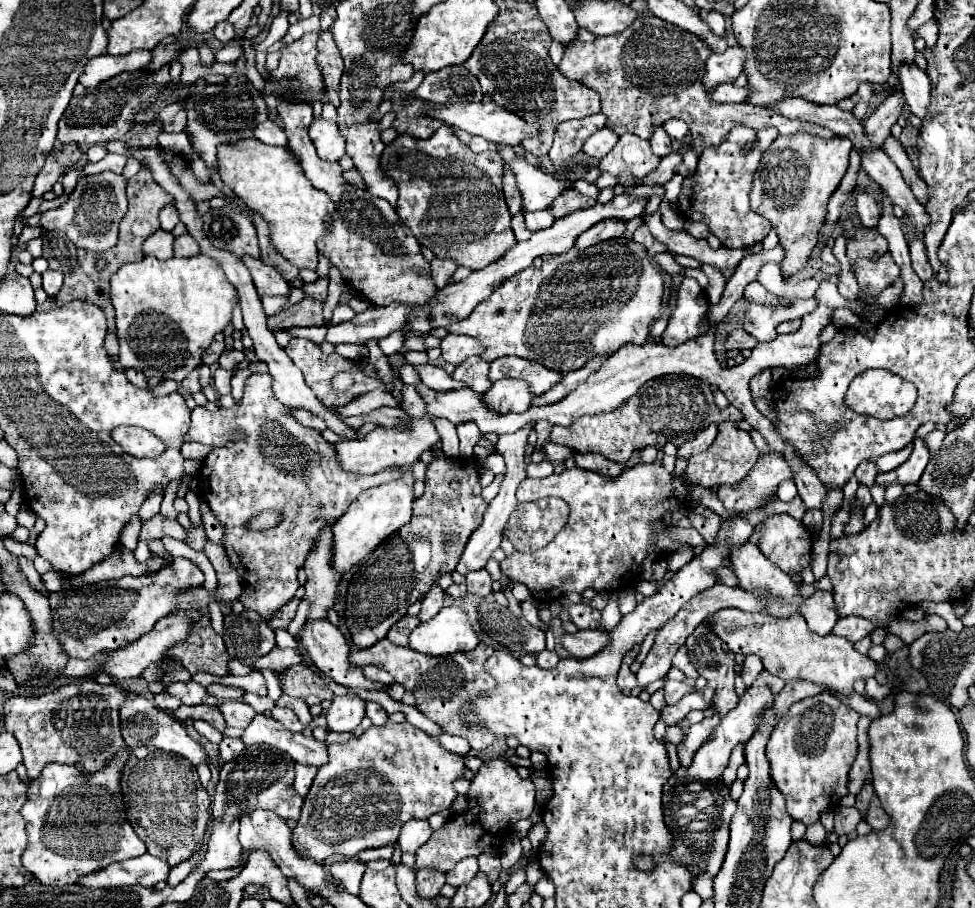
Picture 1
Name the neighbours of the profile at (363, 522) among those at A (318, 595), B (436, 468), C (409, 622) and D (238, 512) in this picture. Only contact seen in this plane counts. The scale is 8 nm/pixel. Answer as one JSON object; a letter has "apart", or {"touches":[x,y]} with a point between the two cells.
{"A":{"touches":[333,553]},"B":{"touches":[390,534]},"C":"apart","D":{"touches":[360,493]}}

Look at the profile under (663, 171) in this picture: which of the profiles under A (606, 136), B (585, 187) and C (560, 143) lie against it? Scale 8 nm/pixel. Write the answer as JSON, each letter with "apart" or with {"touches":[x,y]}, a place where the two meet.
{"A":"apart","B":"apart","C":"apart"}

